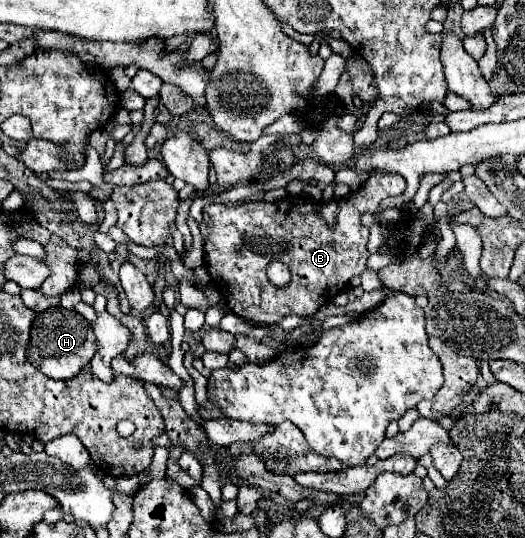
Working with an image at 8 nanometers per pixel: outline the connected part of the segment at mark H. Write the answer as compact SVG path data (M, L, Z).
M22 290L22 300L34 312L30 342L26 348L30 364L54 380L74 378L96 352L96 336L92 332L92 324L78 312L62 308L60 296L42 296L36 290Z

